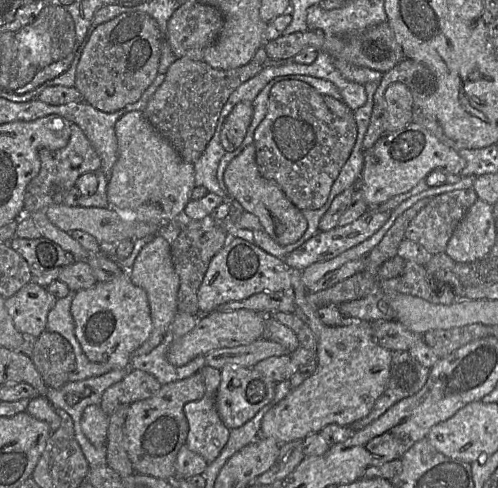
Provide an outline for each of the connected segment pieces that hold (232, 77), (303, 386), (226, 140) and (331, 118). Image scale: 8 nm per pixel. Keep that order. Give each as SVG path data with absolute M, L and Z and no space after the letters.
M177 59L168 69L164 82L149 99L143 113L150 124L170 141L180 157L191 164L201 157L213 137L221 110L241 84L267 66L281 66L293 60L271 60L266 65L250 62L234 69L215 69L205 61Z
M288 268L289 287L284 294L292 301L294 313L312 330L317 341L315 373L304 380L272 407L263 417L260 427L260 438L271 438L279 444L296 440L304 440L312 433L319 433L329 424L349 426L353 422L367 416L376 400L383 394L390 377L390 364L393 352L380 346L373 336L371 322L346 320L342 326L329 327L324 325L317 314L317 307L307 300L307 289L301 281L301 273L294 268Z
M250 102L238 103L226 118L220 141L226 152L236 150L244 140L253 116L253 105Z
M283 80L272 87L267 113L254 132L256 164L259 173L278 185L299 210L316 210L326 203L356 136L353 114L337 117L326 106L323 95L309 84Z

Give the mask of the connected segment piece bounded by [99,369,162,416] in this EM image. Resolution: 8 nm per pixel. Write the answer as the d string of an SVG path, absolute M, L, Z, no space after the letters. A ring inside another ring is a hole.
M139 369L129 370L121 381L103 392L99 406L110 416L121 405L152 397L161 386L153 375Z

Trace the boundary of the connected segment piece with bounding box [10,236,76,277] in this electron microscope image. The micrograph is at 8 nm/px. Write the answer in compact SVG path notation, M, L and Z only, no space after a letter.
M44 236L38 239L14 237L10 246L27 261L33 277L49 269L76 262L73 254Z

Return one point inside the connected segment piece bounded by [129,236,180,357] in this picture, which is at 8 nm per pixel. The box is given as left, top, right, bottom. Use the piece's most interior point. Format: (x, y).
(153, 270)

